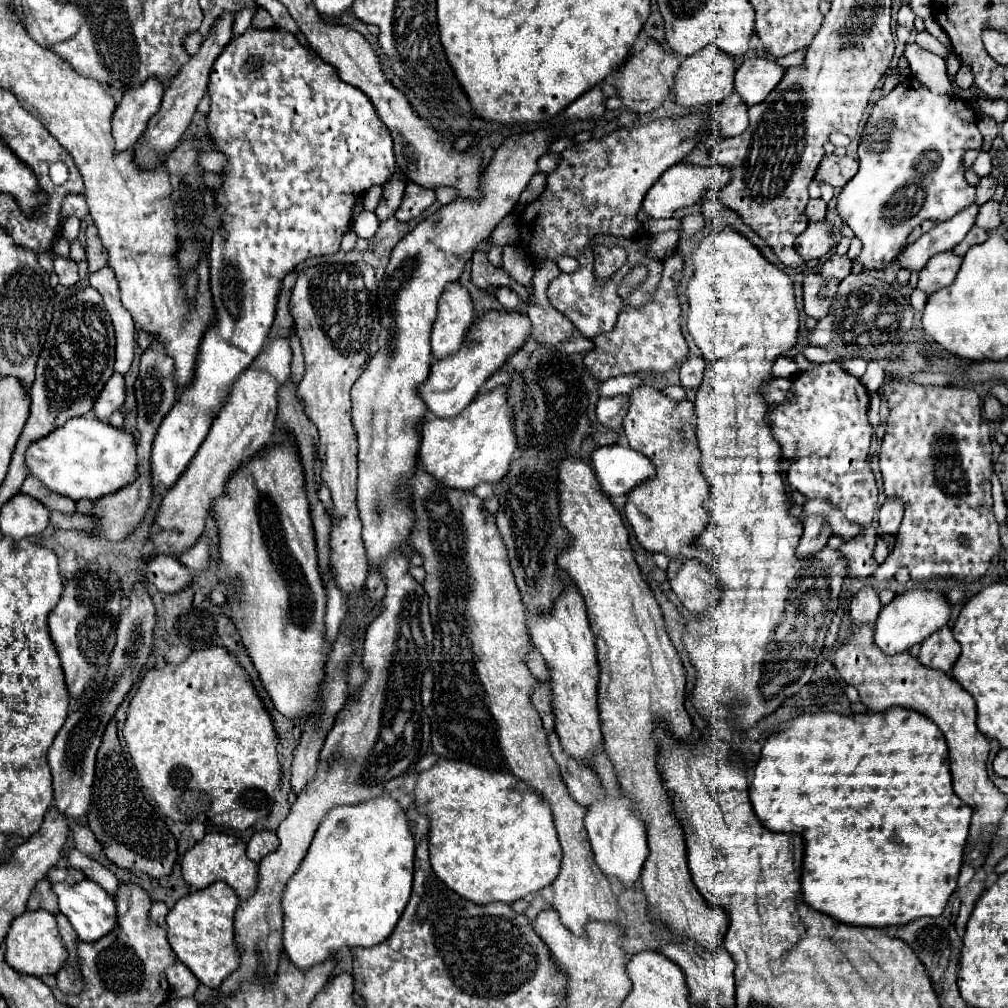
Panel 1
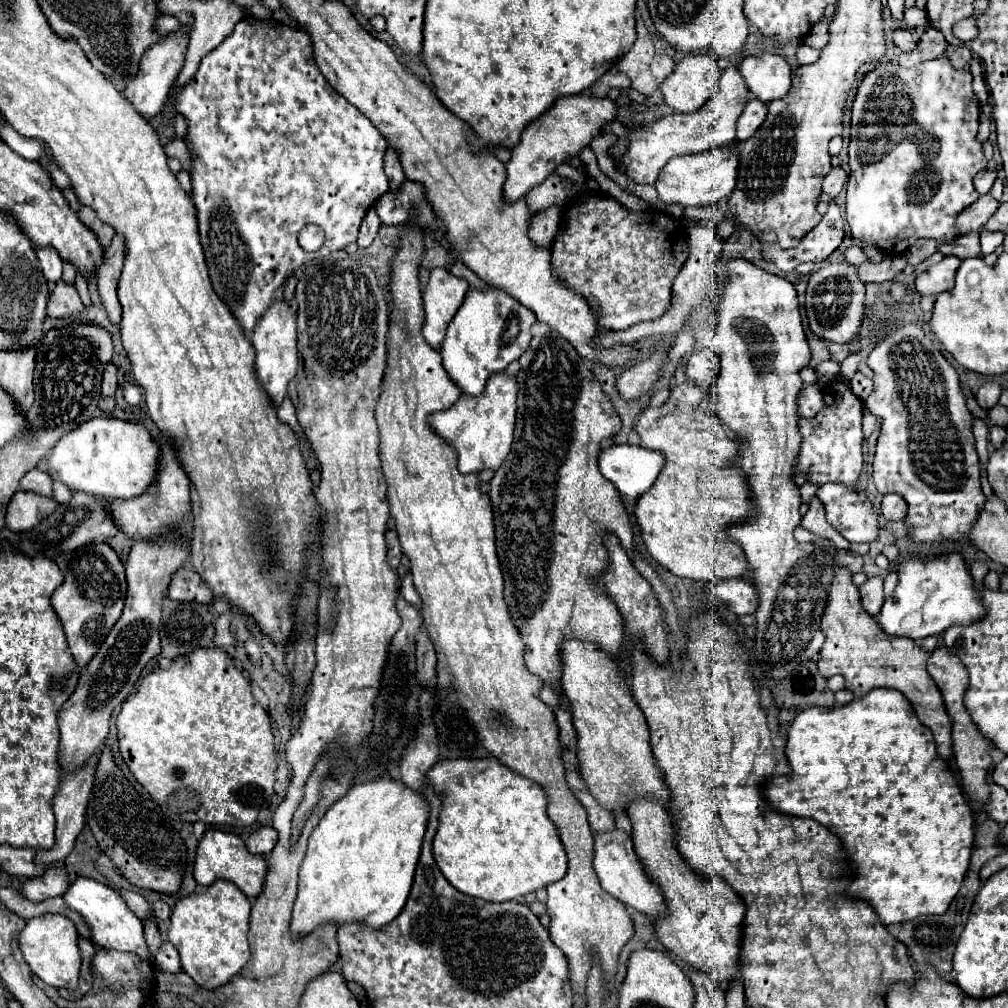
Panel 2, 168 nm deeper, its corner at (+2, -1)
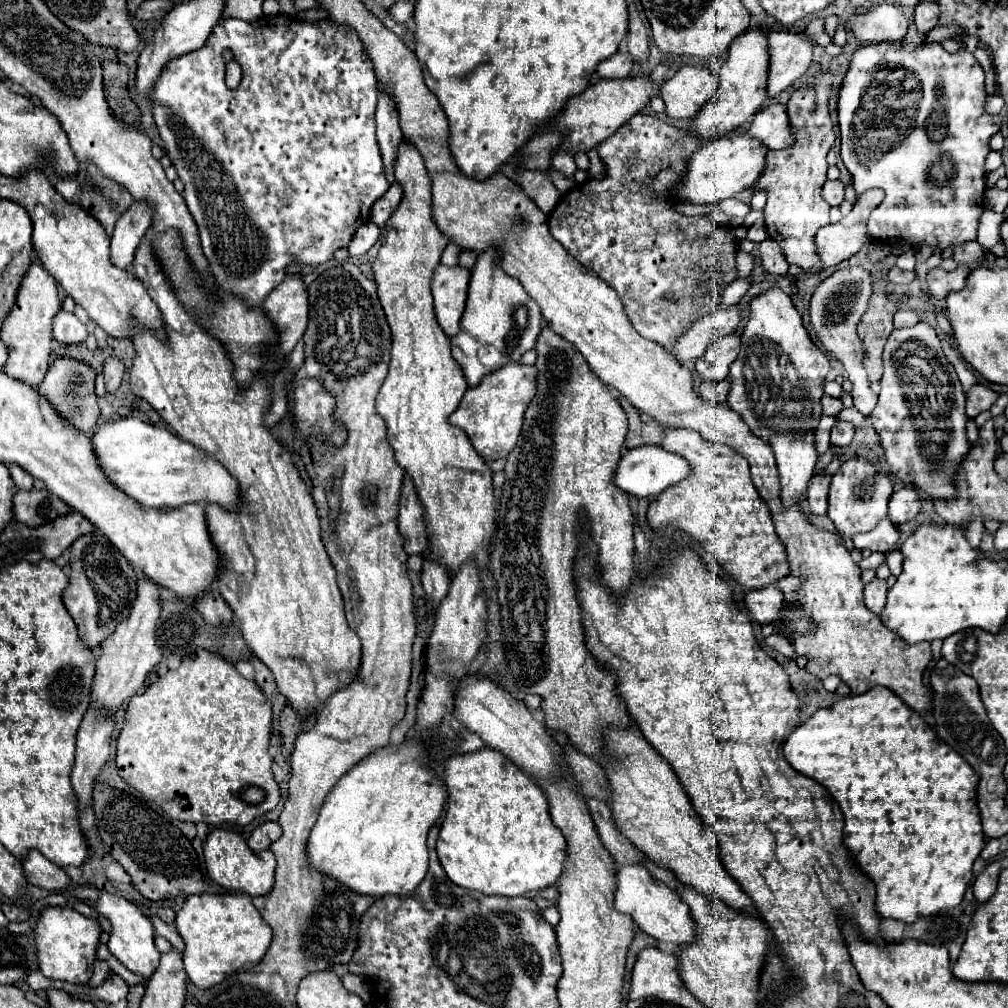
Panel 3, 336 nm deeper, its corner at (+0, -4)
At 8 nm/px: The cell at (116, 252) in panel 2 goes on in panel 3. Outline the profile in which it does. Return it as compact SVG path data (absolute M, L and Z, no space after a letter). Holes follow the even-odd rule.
M134 201L130 209L118 219L112 233L112 261L114 265L126 269L134 261L134 253L142 241L142 235L152 223L150 207L146 203Z

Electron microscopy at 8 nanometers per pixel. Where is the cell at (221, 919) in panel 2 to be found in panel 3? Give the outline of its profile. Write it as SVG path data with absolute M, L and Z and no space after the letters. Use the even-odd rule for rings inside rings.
M244 893L188 895L176 913L174 925L186 943L186 973L198 989L210 989L240 967L258 963L272 939L270 927L266 927L266 921L258 915L250 895Z

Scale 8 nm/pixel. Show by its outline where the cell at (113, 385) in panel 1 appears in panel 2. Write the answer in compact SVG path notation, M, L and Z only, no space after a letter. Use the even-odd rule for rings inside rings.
M110 362L104 370L104 380L102 380L102 396L104 398L110 398L116 394L116 388L118 388L118 370L116 366Z

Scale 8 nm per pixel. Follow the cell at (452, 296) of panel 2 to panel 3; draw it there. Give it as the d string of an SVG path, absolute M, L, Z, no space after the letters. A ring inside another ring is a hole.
M438 265L432 279L434 311L440 327L448 337L460 331L460 317L466 307L470 269L466 267L446 267Z

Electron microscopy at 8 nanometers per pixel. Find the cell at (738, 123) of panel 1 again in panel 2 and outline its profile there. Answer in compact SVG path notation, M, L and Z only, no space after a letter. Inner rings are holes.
M748 100L736 124L736 140L748 140L764 122L764 116L766 116L766 104L760 100Z

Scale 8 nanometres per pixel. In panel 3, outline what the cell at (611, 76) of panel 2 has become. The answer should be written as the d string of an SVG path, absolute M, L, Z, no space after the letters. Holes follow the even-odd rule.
M614 53L610 59L604 59L598 65L598 75L602 79L624 79L630 75L634 61L630 59L630 53Z

